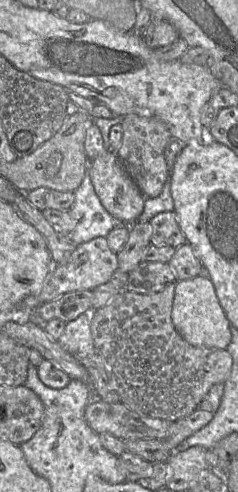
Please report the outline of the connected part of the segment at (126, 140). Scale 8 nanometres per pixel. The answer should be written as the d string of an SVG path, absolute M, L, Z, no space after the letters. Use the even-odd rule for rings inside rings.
M137 114L121 117L120 124L123 128L123 138L116 152L119 160L145 197L159 196L168 177L165 149L173 138L167 125L154 116Z

